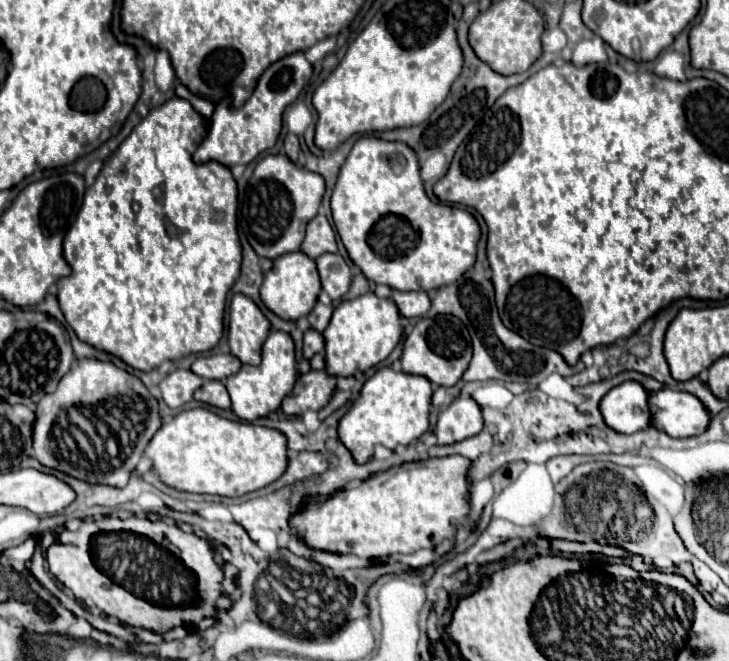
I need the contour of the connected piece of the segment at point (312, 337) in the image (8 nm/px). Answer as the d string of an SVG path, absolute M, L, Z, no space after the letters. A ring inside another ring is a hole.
M306 330L304 332L304 348L302 348L302 354L306 360L310 360L314 354L322 352L324 350L324 340L322 336L316 332L316 330Z

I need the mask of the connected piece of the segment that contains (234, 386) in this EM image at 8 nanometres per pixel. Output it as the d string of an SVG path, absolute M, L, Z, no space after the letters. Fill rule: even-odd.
M270 332L262 346L262 362L260 366L244 364L232 378L226 378L226 390L232 400L232 412L246 422L254 422L256 418L268 416L270 412L280 408L282 398L292 390L296 382L296 356L294 342L286 332Z

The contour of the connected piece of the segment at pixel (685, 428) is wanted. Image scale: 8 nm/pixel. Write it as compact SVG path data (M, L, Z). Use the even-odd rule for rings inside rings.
M670 388L648 394L650 424L672 438L690 438L706 430L710 414L702 402L688 394Z

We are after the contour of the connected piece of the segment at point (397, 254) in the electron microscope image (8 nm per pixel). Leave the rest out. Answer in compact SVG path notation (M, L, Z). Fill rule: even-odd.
M362 136L356 140L356 144L352 146L344 166L340 168L340 174L338 174L338 182L334 186L334 192L332 192L332 200L330 200L330 208L332 208L332 218L334 218L334 226L340 234L340 240L342 244L346 246L348 250L348 256L350 260L362 270L362 274L374 282L374 284L386 284L394 290L436 290L440 286L448 286L452 282L456 282L476 260L476 244L480 240L480 226L476 222L476 218L466 212L466 210L460 210L460 208L454 208L454 206L446 206L446 204L434 204L426 192L424 192L424 184L422 184L422 178L420 178L420 168L418 168L418 162L416 162L416 154L412 154L412 150L408 150L408 146L400 144L400 142L384 142L380 138L374 138L374 136Z

